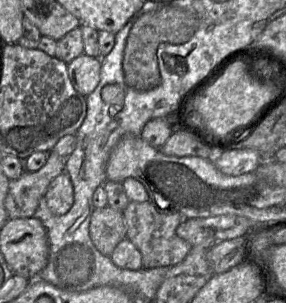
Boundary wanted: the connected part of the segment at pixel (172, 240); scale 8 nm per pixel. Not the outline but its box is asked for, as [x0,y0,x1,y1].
[122,201,192,269]

